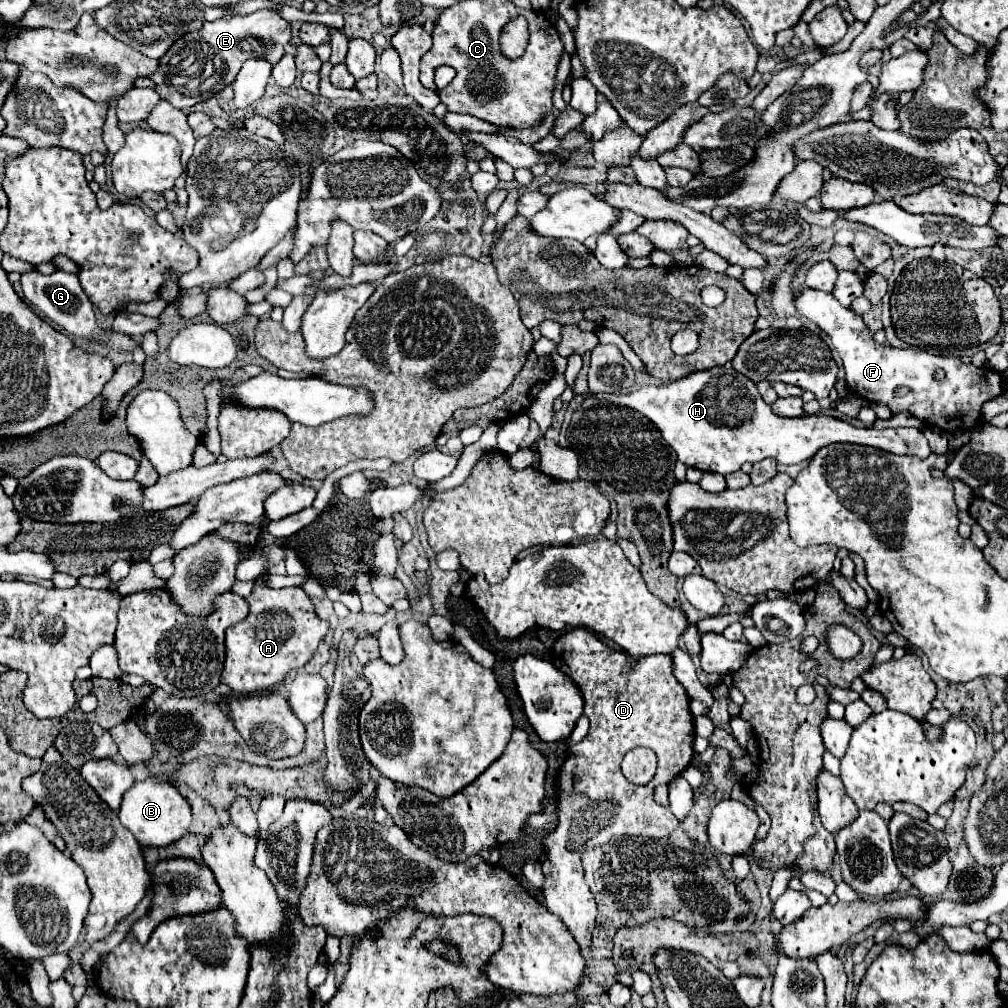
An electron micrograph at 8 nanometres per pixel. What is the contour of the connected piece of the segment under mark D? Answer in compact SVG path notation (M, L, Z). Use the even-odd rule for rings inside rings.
M576 627L568 633L564 633L554 643L552 663L568 677L572 673L572 681L578 685L578 689L582 691L582 697L584 697L584 707L586 707L586 715L590 719L590 729L588 729L586 739L582 739L580 743L568 745L566 759L564 759L564 763L560 767L560 775L558 775L558 789L554 791L554 797L552 797L552 803L554 803L556 815L558 815L558 825L552 833L548 833L542 839L538 863L540 863L542 875L544 875L542 893L544 893L548 911L562 919L562 923L570 929L570 933L574 935L576 943L582 949L588 949L590 939L592 939L594 921L596 921L596 903L594 903L592 891L588 889L588 885L584 881L580 855L582 855L582 851L604 845L612 837L618 837L618 835L666 837L678 827L678 819L672 815L672 811L654 803L652 791L656 785L670 783L674 777L680 775L680 771L684 771L684 767L690 765L692 755L694 755L694 749L692 749L694 719L690 713L690 697L672 673L672 655L648 655L648 657L640 659L636 667L628 667L628 659L622 651L608 647L604 641L600 641L600 637L596 633L588 631L586 627L584 629ZM634 747L650 747L658 755L658 771L656 771L654 779L646 785L630 783L622 775L622 769L620 769L622 757Z

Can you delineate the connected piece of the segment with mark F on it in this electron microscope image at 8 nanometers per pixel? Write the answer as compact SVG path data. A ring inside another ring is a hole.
M808 287L794 299L794 305L800 315L830 335L832 345L842 357L850 391L866 401L884 401L892 409L892 415L908 411L922 423L938 427L940 431L972 431L980 421L982 405L1004 393L1000 373L990 367L980 369L972 363L964 365L960 357L944 357L922 349L898 349L876 343L862 317L852 313L852 309L842 307L830 293ZM900 387L906 391L904 395L896 393Z

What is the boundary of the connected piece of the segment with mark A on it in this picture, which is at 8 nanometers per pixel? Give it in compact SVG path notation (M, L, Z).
M266 575L256 577L254 589L246 601L250 603L248 617L226 631L226 661L222 671L222 683L238 693L264 691L280 683L286 673L302 669L330 629L328 621L316 615L314 603L304 589L272 589L266 585Z

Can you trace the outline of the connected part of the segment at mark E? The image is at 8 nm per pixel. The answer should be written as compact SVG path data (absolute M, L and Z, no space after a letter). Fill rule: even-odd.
M260 9L250 15L218 19L204 23L200 31L192 31L178 39L172 49L160 59L158 71L150 77L156 83L156 91L176 109L188 109L200 101L214 97L226 85L230 85L242 65L248 59L266 59L268 63L278 63L286 53L284 47L290 43L292 27L290 23L274 9ZM210 63L210 85L202 83L202 71Z

